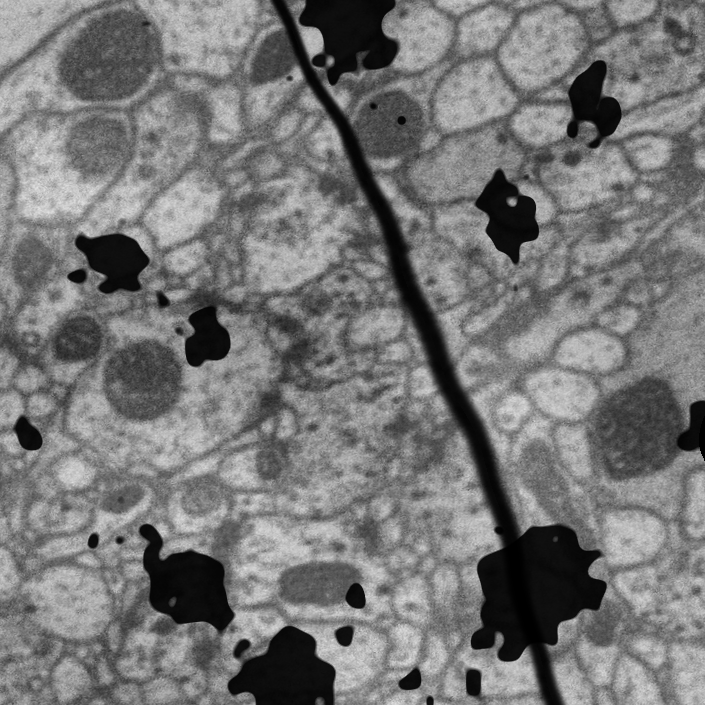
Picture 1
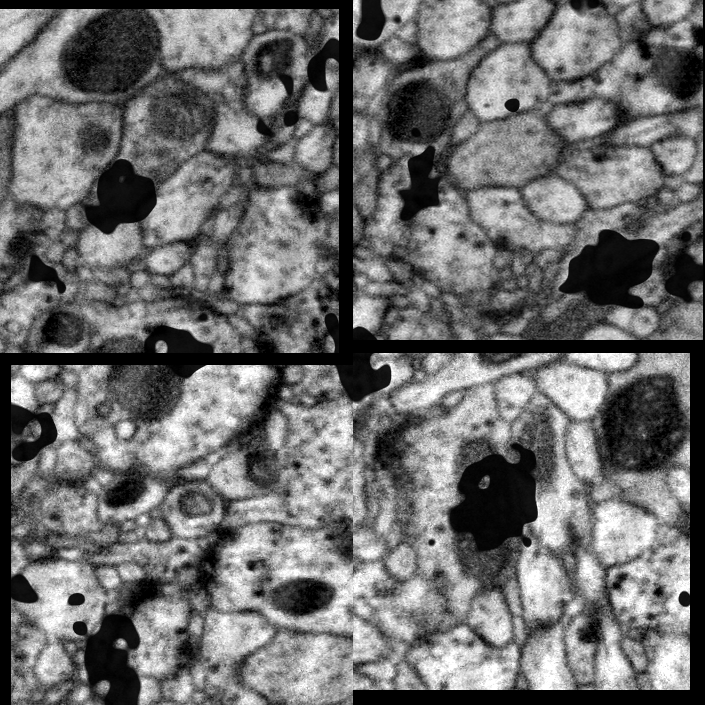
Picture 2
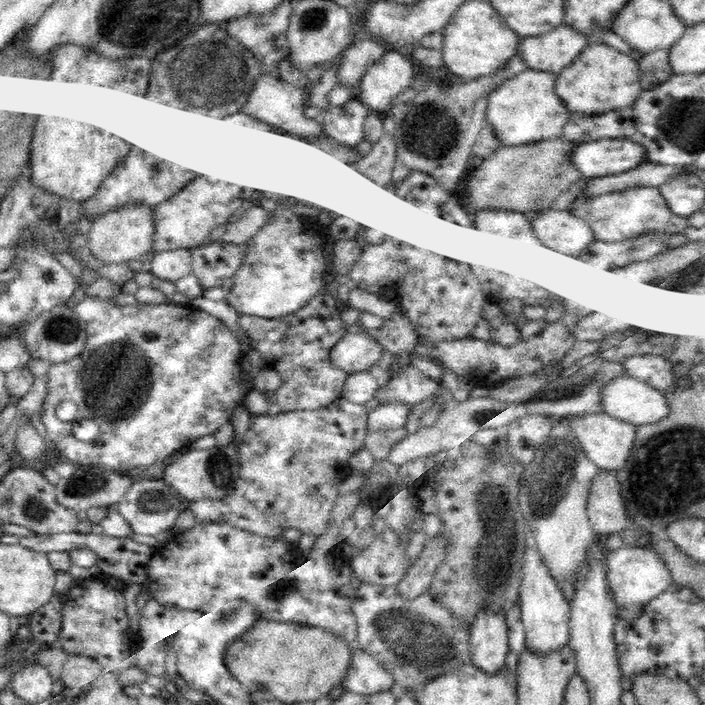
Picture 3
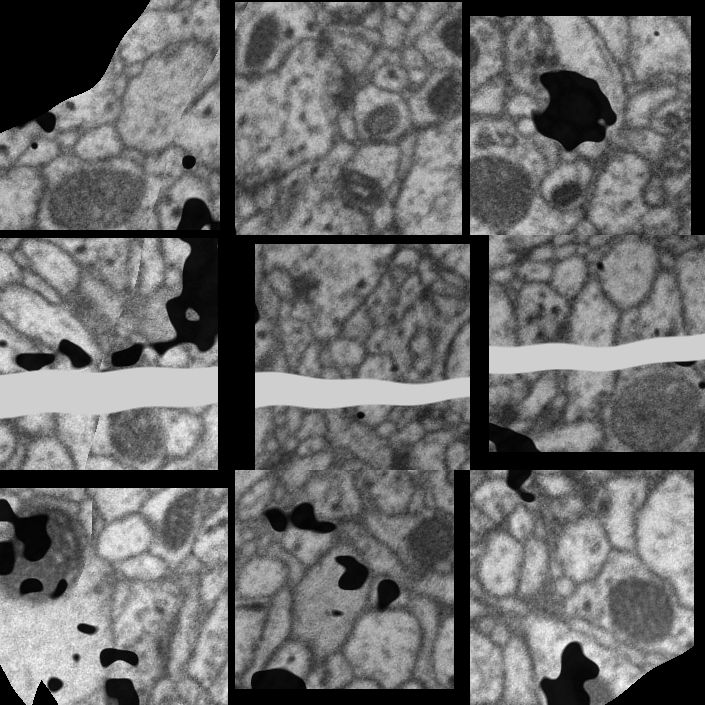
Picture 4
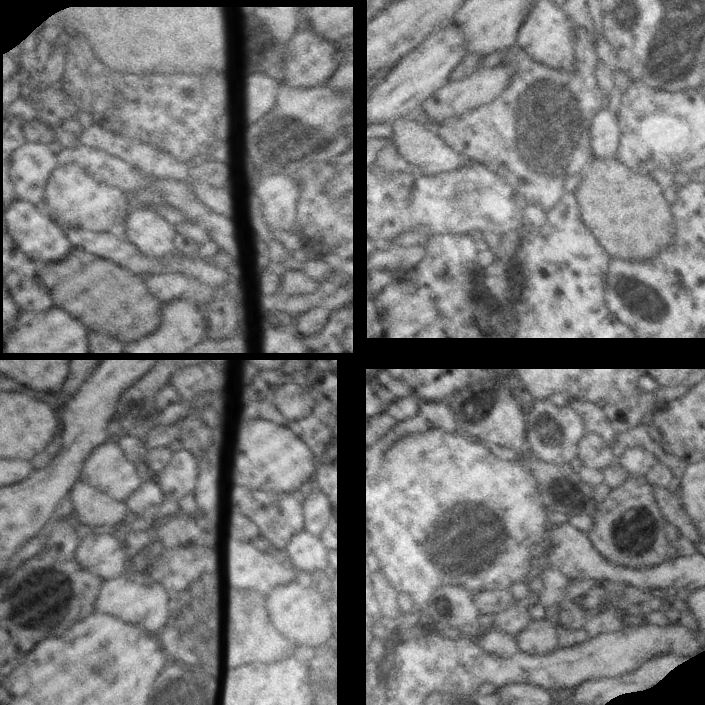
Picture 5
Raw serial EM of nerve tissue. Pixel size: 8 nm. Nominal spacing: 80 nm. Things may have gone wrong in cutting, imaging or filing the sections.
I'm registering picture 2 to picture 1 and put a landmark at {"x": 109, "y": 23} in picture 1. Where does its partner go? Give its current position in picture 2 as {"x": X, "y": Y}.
{"x": 111, "y": 18}

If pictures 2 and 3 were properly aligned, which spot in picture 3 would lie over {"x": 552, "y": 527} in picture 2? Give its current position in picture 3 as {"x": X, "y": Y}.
{"x": 559, "y": 571}

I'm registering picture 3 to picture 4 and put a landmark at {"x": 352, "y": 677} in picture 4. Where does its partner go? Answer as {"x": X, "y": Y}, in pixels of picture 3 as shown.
{"x": 575, "y": 107}

